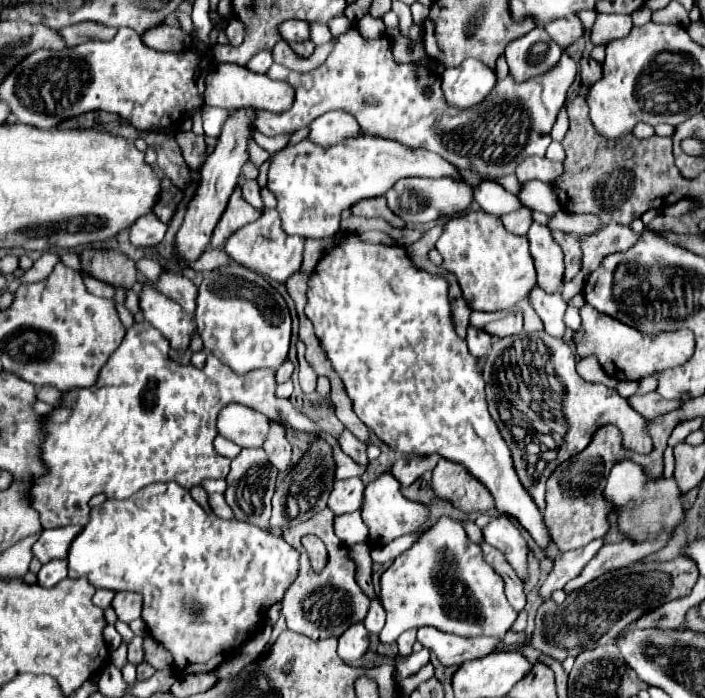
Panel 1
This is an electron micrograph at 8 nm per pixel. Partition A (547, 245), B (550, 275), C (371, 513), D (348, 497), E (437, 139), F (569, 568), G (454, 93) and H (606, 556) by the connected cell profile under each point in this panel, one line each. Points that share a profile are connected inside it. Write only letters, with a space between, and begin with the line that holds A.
A B
C
D
E
F
G
H

